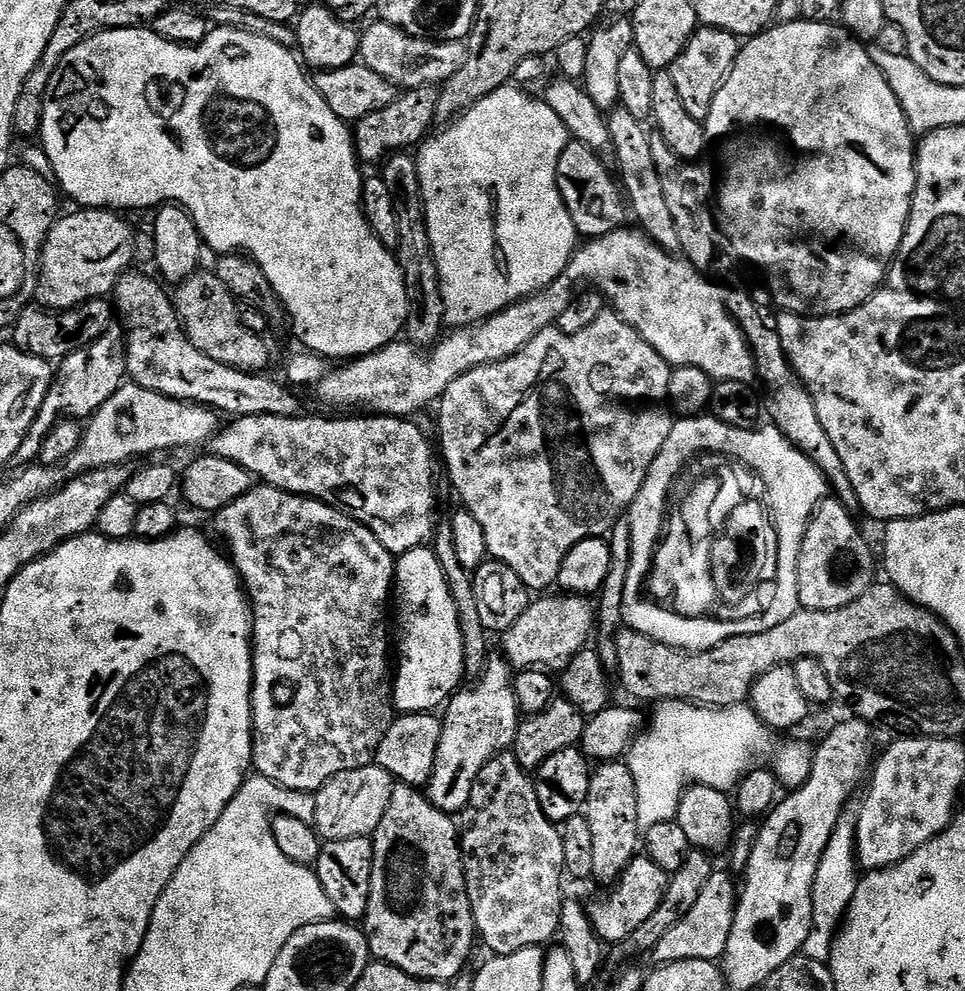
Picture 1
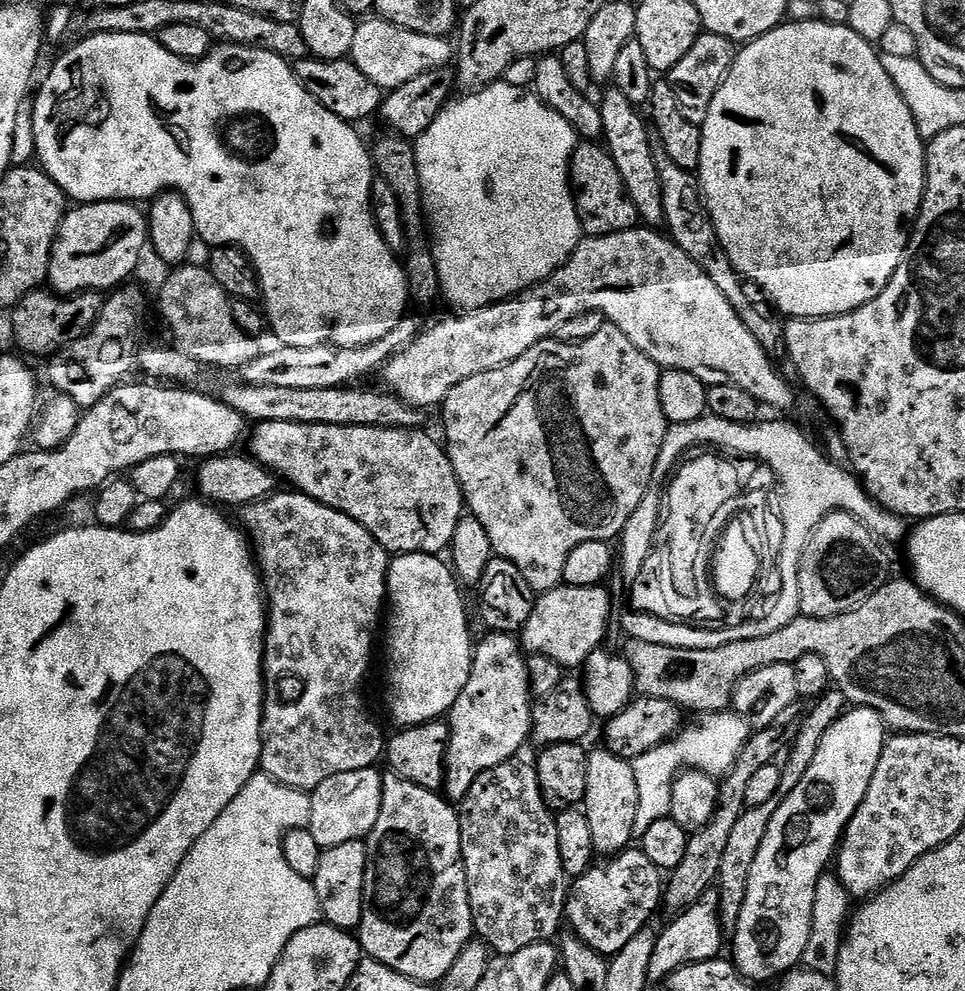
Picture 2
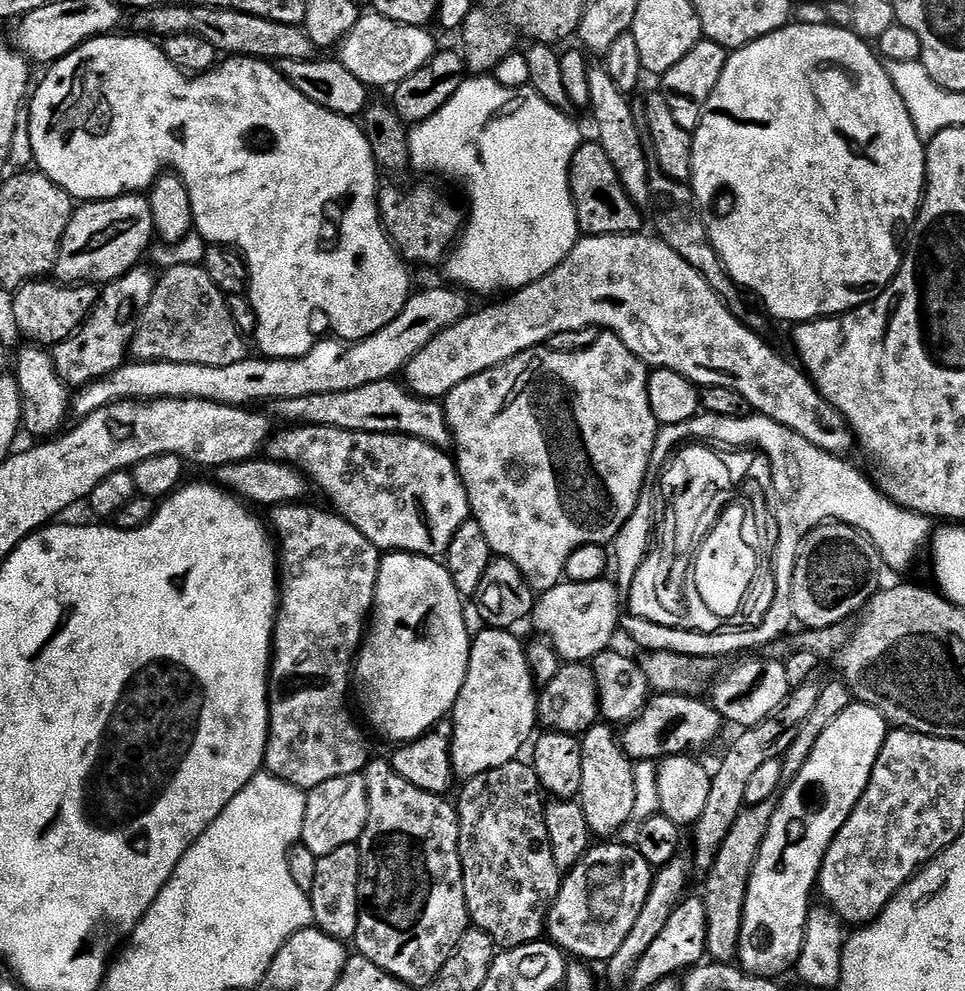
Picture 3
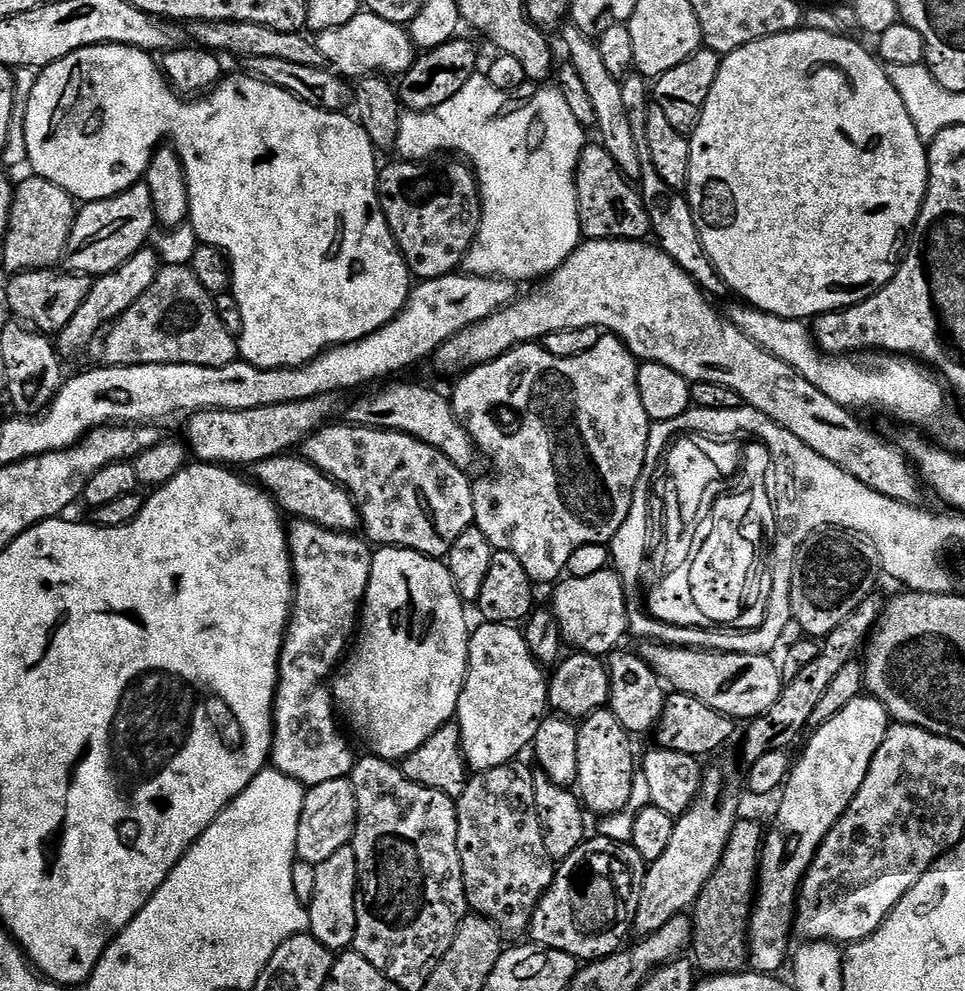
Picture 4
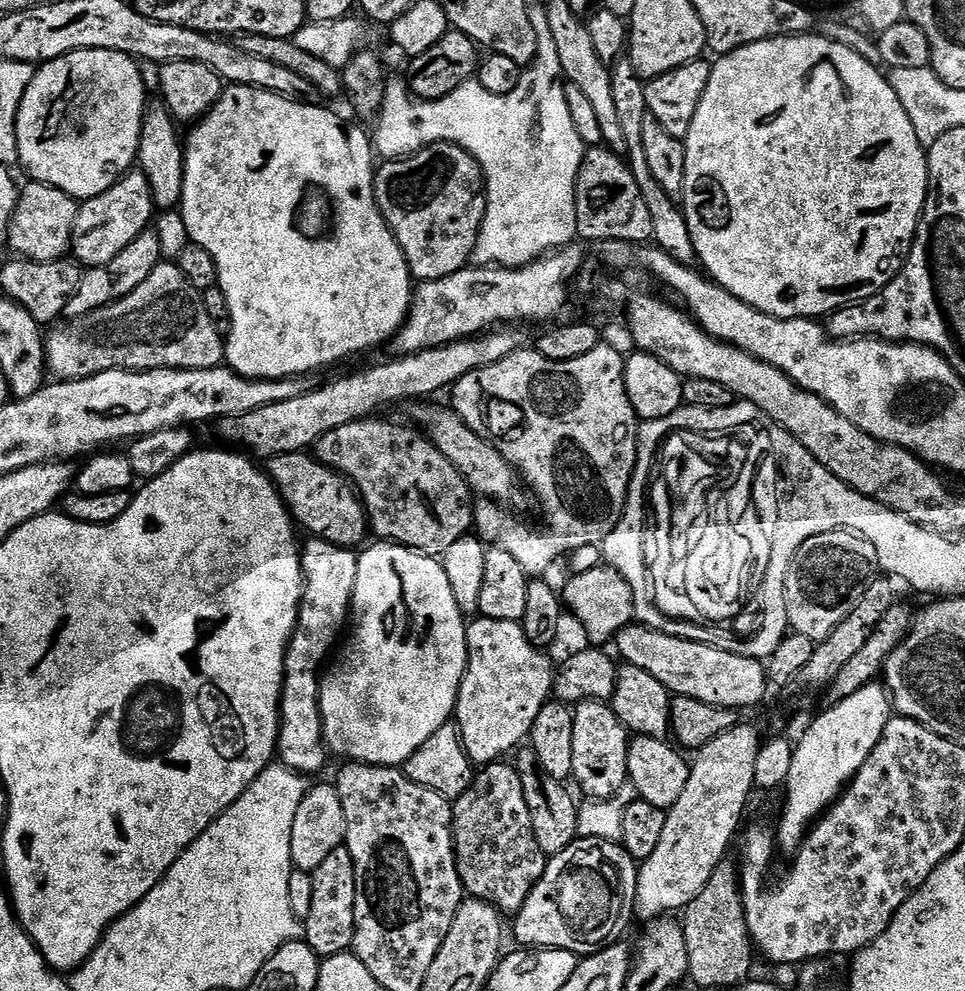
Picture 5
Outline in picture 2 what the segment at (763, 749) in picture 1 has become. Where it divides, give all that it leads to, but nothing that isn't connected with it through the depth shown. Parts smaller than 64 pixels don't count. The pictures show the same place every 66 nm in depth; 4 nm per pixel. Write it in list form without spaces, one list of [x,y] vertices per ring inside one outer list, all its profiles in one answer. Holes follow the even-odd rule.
[[[728,710],[701,715],[699,720],[697,728],[685,727],[676,739],[668,740],[662,746],[631,761],[634,778],[638,782],[638,814],[634,818],[634,837],[646,834],[646,829],[653,822],[663,820],[671,813],[672,784],[681,769],[723,777],[734,766],[750,735],[748,721]]]

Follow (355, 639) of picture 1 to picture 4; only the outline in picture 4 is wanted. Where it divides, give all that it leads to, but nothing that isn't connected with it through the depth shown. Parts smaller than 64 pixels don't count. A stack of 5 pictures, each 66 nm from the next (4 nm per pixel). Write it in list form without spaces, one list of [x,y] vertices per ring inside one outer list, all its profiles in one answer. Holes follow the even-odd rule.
[[[293,519],[287,525],[286,531],[288,550],[292,553],[294,607],[290,613],[284,646],[280,650],[270,764],[282,774],[294,778],[299,784],[313,788],[322,782],[351,777],[352,768],[358,759],[357,753],[352,753],[347,738],[340,736],[339,730],[336,729],[338,709],[332,698],[330,681],[357,631],[374,552],[359,535],[351,532],[331,532],[314,522]]]

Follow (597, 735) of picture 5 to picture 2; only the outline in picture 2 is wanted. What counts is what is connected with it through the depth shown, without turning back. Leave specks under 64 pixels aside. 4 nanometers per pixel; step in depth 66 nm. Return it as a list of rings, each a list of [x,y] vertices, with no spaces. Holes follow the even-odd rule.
[[[607,748],[589,751],[586,762],[586,794],[582,811],[594,837],[597,857],[611,858],[625,851],[634,840],[634,818],[638,814],[638,782],[629,761],[618,758]]]

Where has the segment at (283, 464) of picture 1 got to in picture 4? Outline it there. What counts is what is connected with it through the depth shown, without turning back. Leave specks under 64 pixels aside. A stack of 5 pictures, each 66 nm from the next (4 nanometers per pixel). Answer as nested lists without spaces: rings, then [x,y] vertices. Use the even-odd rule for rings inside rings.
[[[339,423],[310,434],[303,442],[302,455],[352,495],[360,512],[363,535],[376,546],[413,548],[424,556],[447,557],[458,534],[474,524],[473,481],[468,480],[469,473],[454,466],[434,446],[410,438],[410,434]]]

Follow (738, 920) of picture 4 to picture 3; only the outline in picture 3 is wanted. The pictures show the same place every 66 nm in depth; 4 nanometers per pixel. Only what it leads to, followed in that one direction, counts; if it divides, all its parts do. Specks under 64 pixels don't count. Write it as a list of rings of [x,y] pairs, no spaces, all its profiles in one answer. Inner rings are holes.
[[[774,795],[766,798],[766,802],[749,804],[742,809],[738,818],[734,818],[734,826],[730,826],[730,834],[726,834],[726,839],[723,840],[714,858],[714,866],[703,877],[702,899],[706,906],[706,956],[709,961],[730,964],[737,959],[750,874],[754,870],[754,862],[758,862],[762,842],[766,842],[766,830],[770,830],[774,810],[778,810],[779,805],[780,796]]]

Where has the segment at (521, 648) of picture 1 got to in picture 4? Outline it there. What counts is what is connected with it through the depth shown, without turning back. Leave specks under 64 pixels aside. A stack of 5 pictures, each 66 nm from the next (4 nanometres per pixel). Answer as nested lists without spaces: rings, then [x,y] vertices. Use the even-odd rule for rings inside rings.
[[[605,570],[598,574],[590,574],[590,578],[574,578],[568,576],[555,585],[556,593],[552,596],[550,607],[556,615],[560,627],[560,634],[573,649],[588,652],[591,656],[607,657],[608,653],[615,652],[621,647],[620,639],[629,635],[628,605],[630,596],[624,592],[624,584],[615,571]]]

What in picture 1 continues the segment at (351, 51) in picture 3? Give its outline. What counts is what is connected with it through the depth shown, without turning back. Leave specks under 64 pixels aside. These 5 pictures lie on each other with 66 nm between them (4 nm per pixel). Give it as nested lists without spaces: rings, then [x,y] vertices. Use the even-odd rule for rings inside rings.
[[[383,22],[375,23],[369,23],[367,25],[369,28],[363,29],[360,38],[359,59],[367,68],[374,70],[374,74],[382,74],[382,78],[386,78],[391,84],[396,85],[397,89],[407,90],[409,88],[427,88],[429,86],[443,85],[444,81],[454,78],[454,74],[458,74],[458,70],[462,70],[462,66],[466,62],[468,46],[465,41],[423,40],[417,36],[406,34],[389,24]]]

